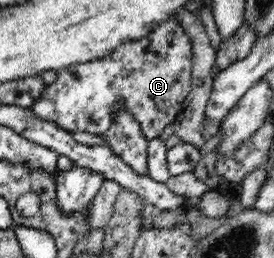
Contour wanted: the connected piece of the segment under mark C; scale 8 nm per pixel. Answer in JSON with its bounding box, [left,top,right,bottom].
[32,18,195,142]

